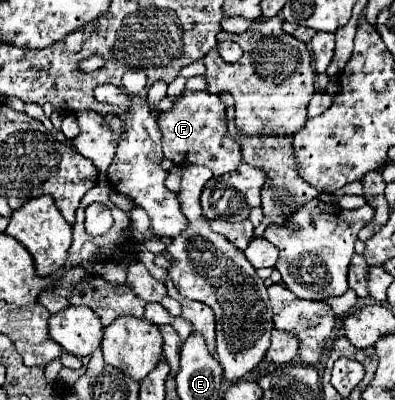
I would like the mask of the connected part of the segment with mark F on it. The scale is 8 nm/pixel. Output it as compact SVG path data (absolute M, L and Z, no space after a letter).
M183 90L179 100L173 102L173 108L157 116L159 130L163 134L163 154L177 166L201 164L211 168L213 176L231 174L241 164L241 144L233 140L227 132L225 106L219 96L209 92L191 92Z

